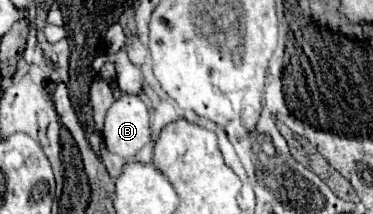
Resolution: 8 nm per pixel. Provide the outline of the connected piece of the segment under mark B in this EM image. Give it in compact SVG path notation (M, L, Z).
M122 95L110 105L104 123L104 141L108 151L124 159L132 159L144 145L154 141L150 113L142 97Z

